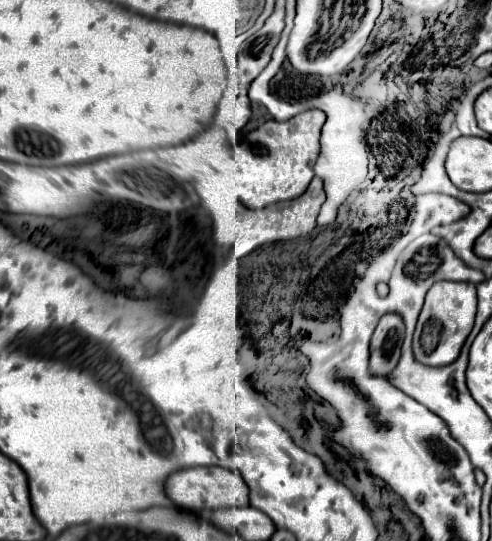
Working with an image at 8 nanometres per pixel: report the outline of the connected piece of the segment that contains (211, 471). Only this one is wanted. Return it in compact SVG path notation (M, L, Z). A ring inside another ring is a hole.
M193 467L173 473L165 483L167 497L183 509L201 511L201 509L227 509L227 507L245 507L249 505L249 487L243 481L239 471L229 471L223 467Z

